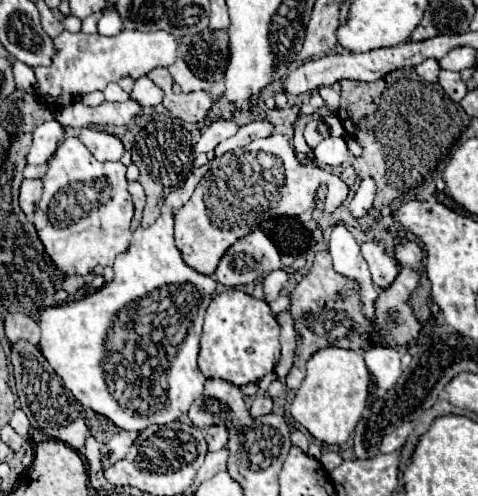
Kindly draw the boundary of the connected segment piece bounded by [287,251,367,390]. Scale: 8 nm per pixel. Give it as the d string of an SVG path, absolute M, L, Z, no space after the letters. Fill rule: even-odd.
M317 252L313 266L309 268L307 276L289 292L289 314L295 322L297 332L297 348L293 366L287 374L287 388L297 390L303 376L305 376L305 362L307 358L323 348L323 346L339 346L359 350L363 348L363 334L367 334L367 322L363 322L363 314L359 310L359 298L355 298L355 284L349 278L343 278L333 270L331 256L328 252Z

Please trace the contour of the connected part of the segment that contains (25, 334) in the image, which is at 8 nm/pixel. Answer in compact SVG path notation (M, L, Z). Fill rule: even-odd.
M19 312L5 316L5 334L7 334L9 342L17 342L23 338L23 340L37 344L41 338L37 322L25 314L19 314Z

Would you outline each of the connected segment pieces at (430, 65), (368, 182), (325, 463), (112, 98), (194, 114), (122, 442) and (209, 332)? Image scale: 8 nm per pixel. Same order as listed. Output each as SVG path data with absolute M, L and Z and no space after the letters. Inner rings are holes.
M427 60L427 62L421 62L417 68L415 68L415 72L423 78L423 80L427 80L427 82L437 82L437 74L439 74L439 62L437 60Z
M365 178L361 182L357 194L349 202L349 212L351 214L367 214L373 204L373 198L375 198L375 182L373 182L373 178Z
M327 450L323 456L321 456L321 466L327 470L327 472L331 472L335 466L339 466L341 464L341 454L339 452L335 452L335 450Z
M109 84L103 90L103 94L105 94L105 100L109 100L109 102L125 102L129 98L129 94L123 92L123 88L119 84Z
M189 92L189 94L173 94L163 98L163 106L177 118L185 122L201 122L211 108L213 98L207 92Z
M121 430L121 432L113 434L113 438L101 446L101 468L107 470L115 462L119 462L127 454L127 450L131 448L135 438L137 438L137 432Z
M229 288L229 292L221 292L211 300L205 312L199 350L199 370L205 378L221 378L235 386L257 382L273 372L279 352L279 326L267 302L255 300L237 288Z

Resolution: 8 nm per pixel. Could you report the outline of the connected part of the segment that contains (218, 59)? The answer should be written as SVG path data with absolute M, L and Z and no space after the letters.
M211 30L201 32L191 38L183 60L193 70L193 74L201 80L217 82L223 78L223 70L229 62L227 50L227 32L225 30Z

